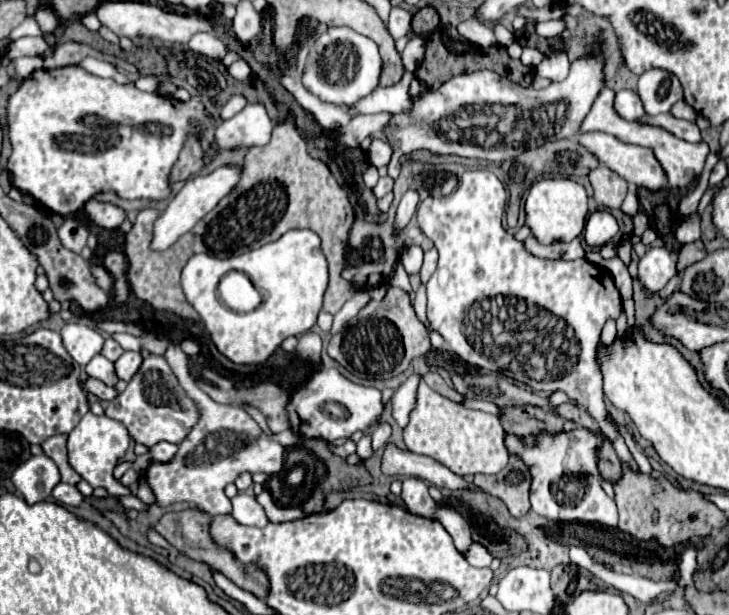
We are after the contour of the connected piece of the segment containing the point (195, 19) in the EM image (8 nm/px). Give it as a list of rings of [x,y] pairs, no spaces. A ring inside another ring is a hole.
[[[106,1],[96,9],[98,19],[102,25],[110,27],[116,35],[128,37],[128,39],[158,39],[162,43],[188,43],[192,35],[196,33],[212,33],[214,27],[212,23],[202,17],[202,15],[176,15],[176,13],[166,13],[158,5],[148,5],[148,3],[138,3],[138,1]]]

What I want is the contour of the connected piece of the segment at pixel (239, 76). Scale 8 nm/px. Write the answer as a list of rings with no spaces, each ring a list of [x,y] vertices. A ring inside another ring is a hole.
[[[238,59],[238,61],[234,61],[234,63],[228,67],[228,75],[230,75],[234,81],[246,81],[246,79],[250,79],[250,73],[252,73],[252,69],[250,69],[250,65],[248,65],[244,59]]]

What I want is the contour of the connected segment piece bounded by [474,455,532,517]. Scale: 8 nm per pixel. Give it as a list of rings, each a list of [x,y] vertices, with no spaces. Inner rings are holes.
[[[510,455],[508,465],[496,475],[476,475],[474,485],[502,499],[514,517],[522,517],[530,511],[532,473],[520,455]]]

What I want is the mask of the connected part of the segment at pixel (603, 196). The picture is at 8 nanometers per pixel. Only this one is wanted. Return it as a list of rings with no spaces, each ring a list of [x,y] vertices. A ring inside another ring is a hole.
[[[604,165],[594,169],[588,177],[590,177],[592,189],[594,189],[594,201],[606,209],[620,209],[620,205],[626,197],[628,183]]]

